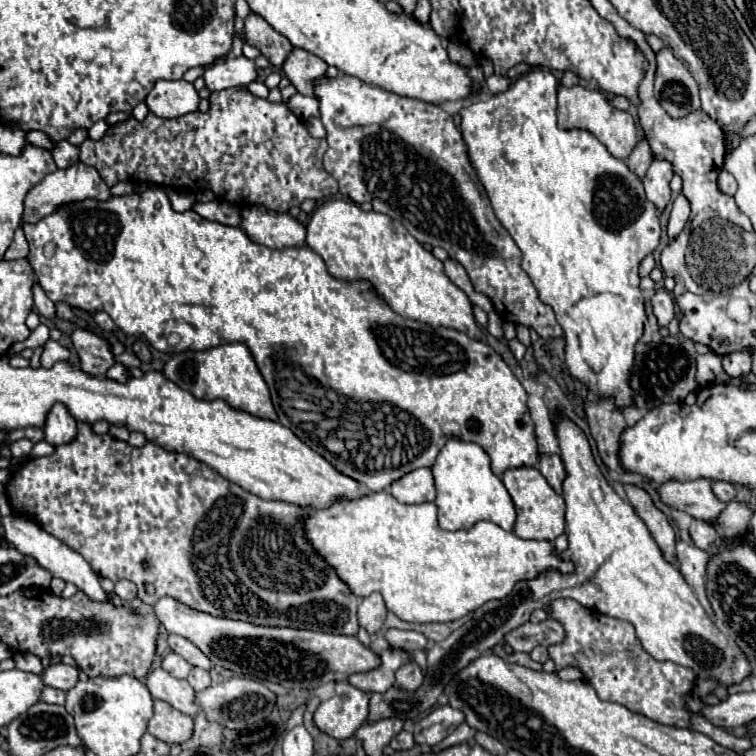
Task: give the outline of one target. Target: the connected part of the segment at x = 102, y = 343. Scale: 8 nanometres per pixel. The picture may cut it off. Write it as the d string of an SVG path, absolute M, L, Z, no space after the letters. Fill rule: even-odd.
M78 328L72 332L72 342L76 354L84 364L84 370L92 372L92 376L104 376L108 368L116 364L116 358L110 350L110 342L104 336Z

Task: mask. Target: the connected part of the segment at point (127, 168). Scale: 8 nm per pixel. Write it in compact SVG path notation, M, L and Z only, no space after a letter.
M230 88L212 92L208 112L192 112L180 118L158 118L152 112L138 122L136 118L126 118L112 124L104 138L86 138L80 144L80 160L94 166L108 186L116 182L156 182L160 186L182 188L186 192L212 190L218 200L236 206L264 206L274 212L288 212L300 206L308 198L328 200L338 194L336 180L324 172L322 156L328 144L324 138L312 138L306 124L294 116L288 106L272 104L268 100L256 98L246 88Z

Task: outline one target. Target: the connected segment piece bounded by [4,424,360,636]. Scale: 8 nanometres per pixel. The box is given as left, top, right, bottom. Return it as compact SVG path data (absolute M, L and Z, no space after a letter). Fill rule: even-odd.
M78 424L78 436L70 444L56 446L56 452L52 456L42 456L42 458L28 458L22 464L22 470L16 468L10 476L10 480L4 486L4 494L8 498L8 504L12 510L22 516L34 520L42 530L52 534L54 538L62 540L66 546L76 550L80 556L84 556L92 570L102 576L110 578L112 582L118 582L122 578L132 580L138 586L138 598L144 604L154 606L158 598L162 596L172 596L174 600L188 604L190 608L196 608L200 612L208 612L212 616L228 616L234 620L248 620L252 624L264 624L264 626L290 626L290 628L306 628L306 630L316 630L316 632L330 632L330 634L346 634L346 636L356 636L358 634L358 620L356 620L356 610L360 606L360 598L350 592L350 588L336 576L334 568L330 568L316 552L312 552L312 546L308 540L304 540L304 528L300 528L300 516L304 516L304 510L298 508L296 504L288 502L276 502L276 500L262 500L260 496L254 496L234 482L228 482L222 478L218 472L214 472L210 466L194 460L188 454L178 454L178 452L168 452L158 444L146 442L144 448L132 448L128 442L116 440L110 434L98 436L92 432L90 424ZM142 562L148 562L148 568L142 568ZM152 584L156 588L154 594L146 594L146 586Z

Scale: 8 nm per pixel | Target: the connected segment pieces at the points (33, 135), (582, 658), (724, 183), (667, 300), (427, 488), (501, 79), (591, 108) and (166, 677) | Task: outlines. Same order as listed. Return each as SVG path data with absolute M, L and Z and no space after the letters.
M30 130L30 132L26 132L26 142L34 144L34 146L38 146L38 148L44 148L44 150L52 150L54 144L56 144L56 142L50 140L48 134L44 134L44 132L40 132L40 130Z
M572 598L552 600L548 616L558 620L566 634L562 642L548 646L556 672L576 666L602 700L624 704L628 710L644 714L666 726L686 728L686 724L690 724L692 712L686 706L686 696L692 692L696 682L694 670L682 668L680 664L672 664L668 660L654 660L642 648L630 622L590 610Z
M722 170L720 172L720 176L718 176L718 188L724 192L724 194L734 194L736 192L736 180L734 180L734 176L730 174L730 172L726 172L726 170Z
M660 290L652 296L652 310L658 318L660 326L668 326L668 322L674 318L674 300L666 290Z
M416 468L390 486L390 494L404 504L434 502L436 488L430 468Z
M490 76L488 80L486 80L486 86L488 86L488 90L492 92L492 94L500 94L500 92L506 92L508 88L510 88L510 84L512 84L512 80L510 78L506 78L506 76Z
M560 86L558 88L558 126L564 130L572 130L572 128L588 130L618 160L626 160L630 152L634 150L634 146L638 144L634 118L628 112L618 112L616 108L612 108L602 92L586 90L582 86L572 86L572 88Z
M158 668L146 676L146 686L148 686L152 698L164 700L170 706L174 706L176 710L180 710L192 718L198 716L200 706L194 702L194 690L186 680L178 680L172 674Z

